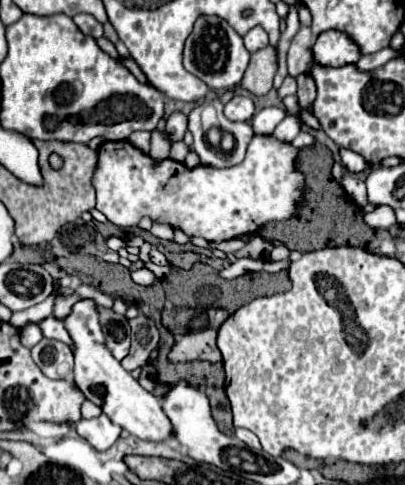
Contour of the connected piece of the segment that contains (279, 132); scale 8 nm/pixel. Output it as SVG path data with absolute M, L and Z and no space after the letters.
M285 116L273 130L273 136L281 142L293 142L293 138L301 132L301 126L303 122L299 116Z

